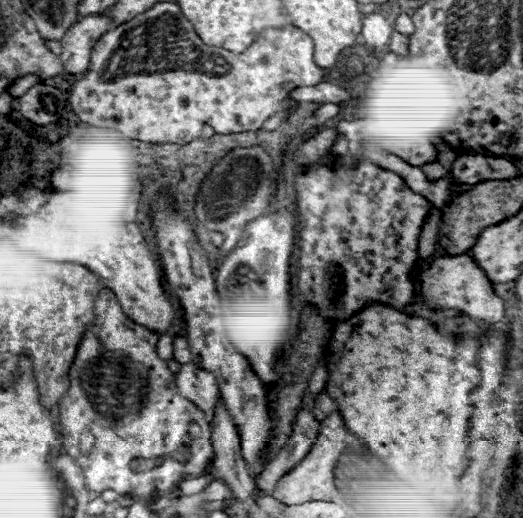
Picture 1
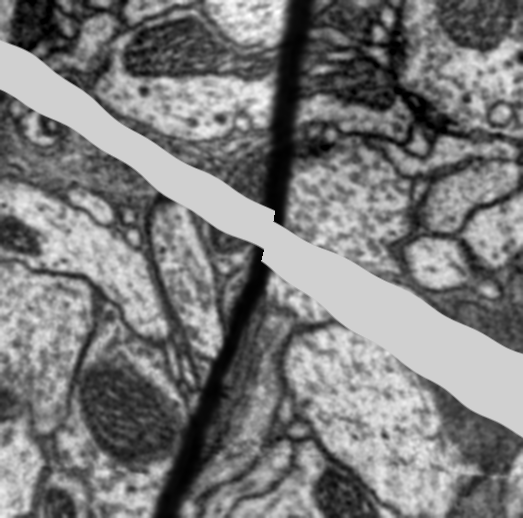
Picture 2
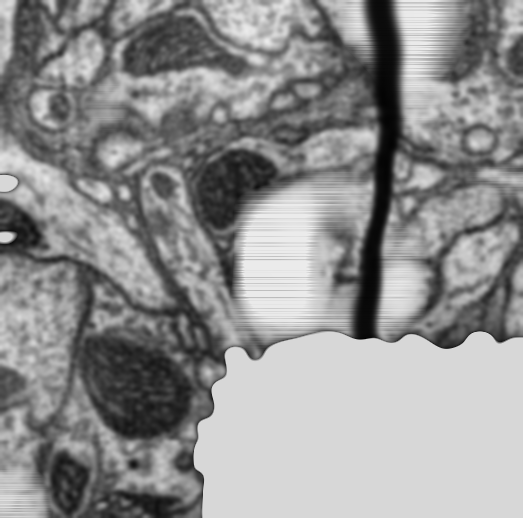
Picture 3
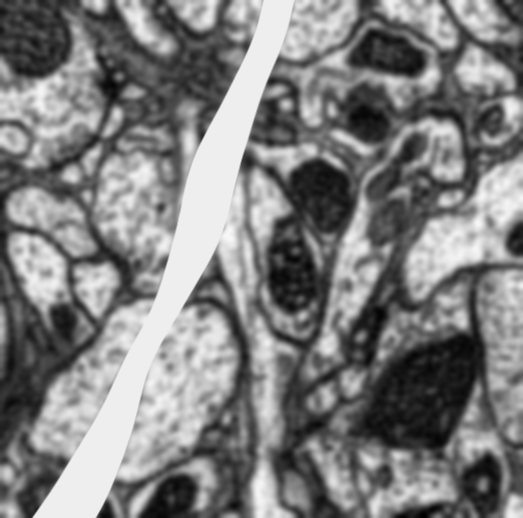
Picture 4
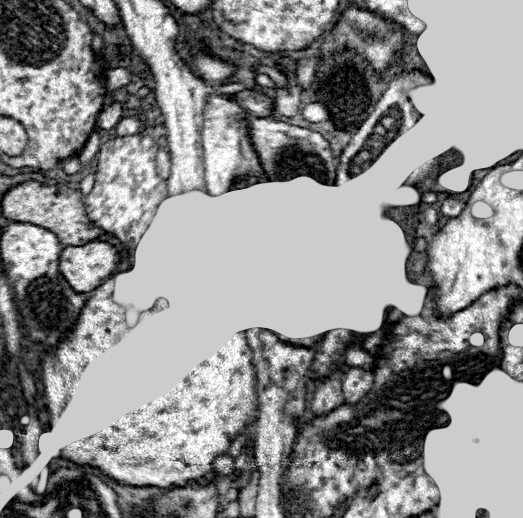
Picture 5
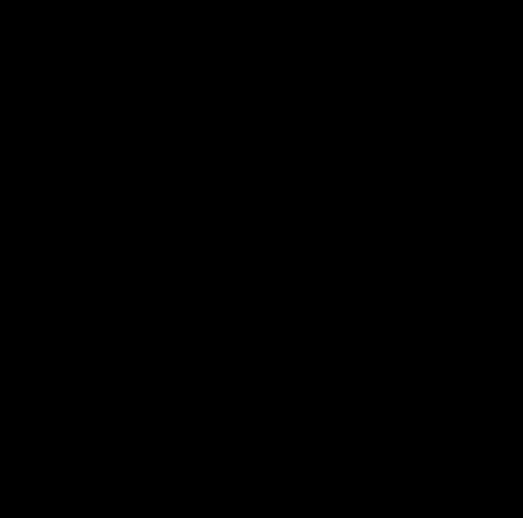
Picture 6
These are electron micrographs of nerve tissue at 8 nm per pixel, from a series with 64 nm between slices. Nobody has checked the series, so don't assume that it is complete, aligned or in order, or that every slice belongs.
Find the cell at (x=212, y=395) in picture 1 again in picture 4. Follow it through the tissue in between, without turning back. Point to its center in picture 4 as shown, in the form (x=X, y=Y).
(x=352, y=380)

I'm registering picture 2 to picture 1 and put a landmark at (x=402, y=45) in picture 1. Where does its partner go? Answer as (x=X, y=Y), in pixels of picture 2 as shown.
(x=392, y=11)

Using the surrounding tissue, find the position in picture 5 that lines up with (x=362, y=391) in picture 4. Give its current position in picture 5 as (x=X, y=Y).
(x=362, y=401)

